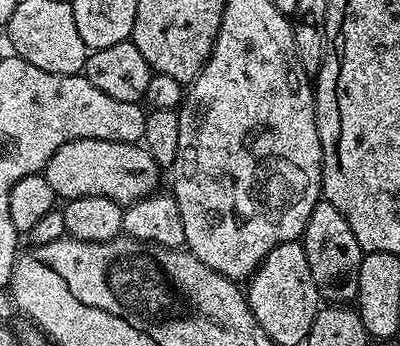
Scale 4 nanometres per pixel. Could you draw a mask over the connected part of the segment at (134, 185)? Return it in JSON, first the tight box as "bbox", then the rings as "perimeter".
{"bbox":[44,140,160,208],"perimeter":[[[72,140],[60,144],[52,152],[44,171],[52,192],[59,199],[69,200],[80,196],[104,196],[116,200],[124,208],[139,202],[159,189],[160,168],[146,151],[145,145],[116,140]]]}

